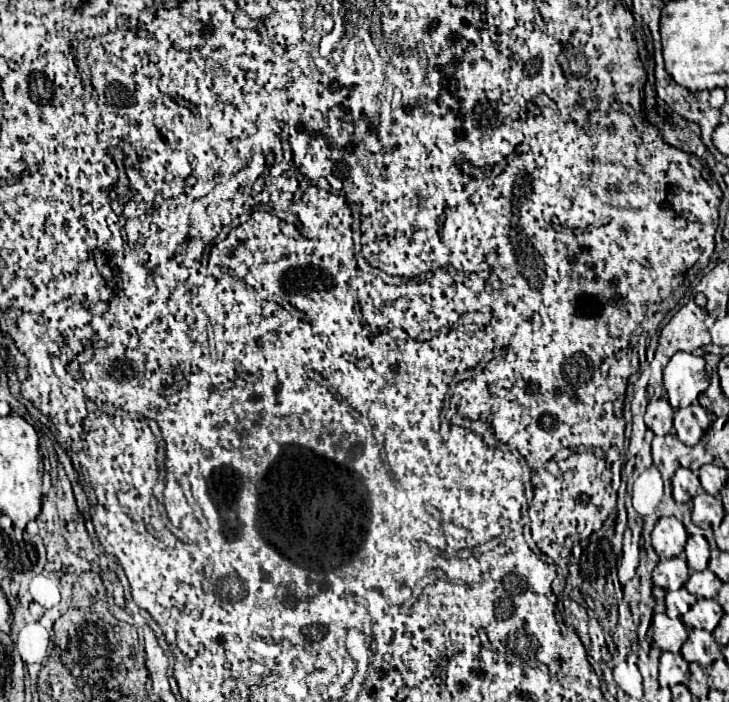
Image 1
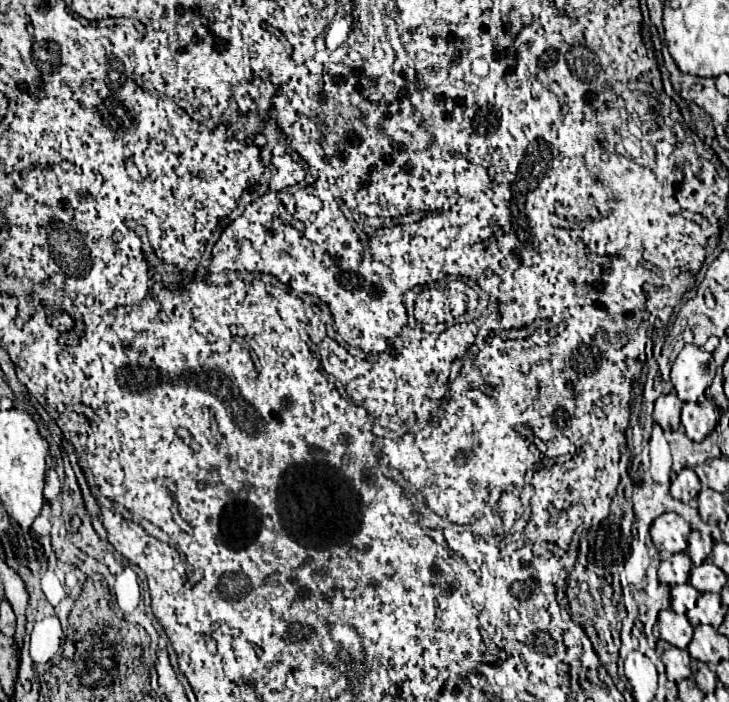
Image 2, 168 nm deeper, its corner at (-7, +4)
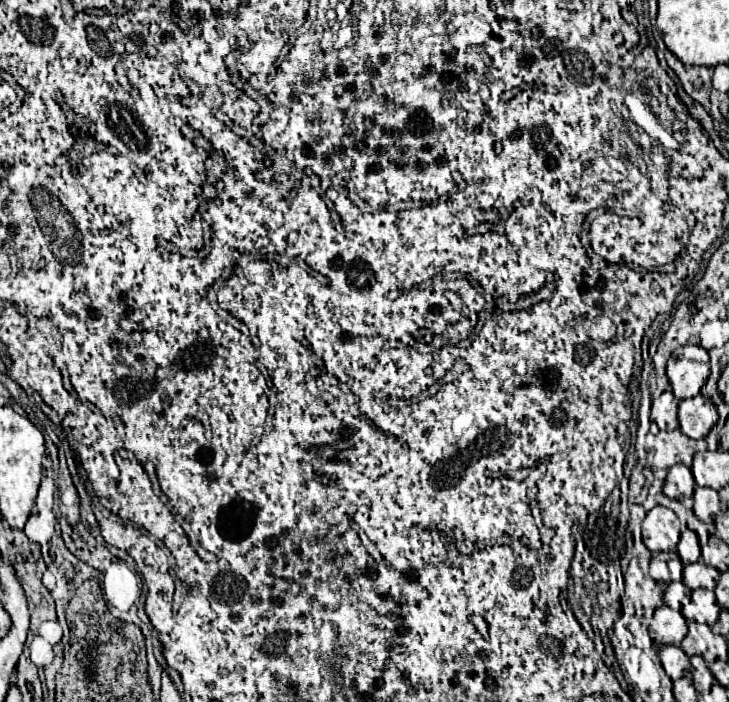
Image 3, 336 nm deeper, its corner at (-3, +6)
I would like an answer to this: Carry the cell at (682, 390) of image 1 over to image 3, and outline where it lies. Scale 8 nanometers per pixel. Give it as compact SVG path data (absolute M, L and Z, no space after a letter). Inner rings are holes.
M680 346L668 358L666 374L672 386L672 392L678 400L698 396L700 388L706 384L710 374L708 352L702 346Z

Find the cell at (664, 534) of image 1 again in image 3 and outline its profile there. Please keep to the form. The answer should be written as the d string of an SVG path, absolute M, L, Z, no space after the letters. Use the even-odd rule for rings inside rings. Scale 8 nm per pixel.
M656 506L642 522L642 540L650 552L676 550L680 538L680 522L670 508Z

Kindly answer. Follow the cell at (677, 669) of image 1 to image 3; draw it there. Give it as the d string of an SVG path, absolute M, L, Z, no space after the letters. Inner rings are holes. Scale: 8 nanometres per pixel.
M663 645L658 651L658 655L666 674L672 680L682 678L690 670L690 660L684 654L684 650L678 646Z

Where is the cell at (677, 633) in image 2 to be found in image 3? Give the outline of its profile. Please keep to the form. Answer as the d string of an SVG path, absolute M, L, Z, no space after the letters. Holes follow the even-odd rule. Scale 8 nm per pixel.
M668 606L658 608L650 620L650 626L648 626L650 638L658 644L680 646L686 632L688 632L688 626L686 626L684 616L676 610L670 610Z

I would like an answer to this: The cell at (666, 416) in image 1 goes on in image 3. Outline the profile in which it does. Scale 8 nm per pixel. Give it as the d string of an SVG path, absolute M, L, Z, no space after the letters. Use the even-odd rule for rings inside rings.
M664 392L660 398L652 402L652 420L658 424L660 430L676 430L678 428L678 398L672 392Z

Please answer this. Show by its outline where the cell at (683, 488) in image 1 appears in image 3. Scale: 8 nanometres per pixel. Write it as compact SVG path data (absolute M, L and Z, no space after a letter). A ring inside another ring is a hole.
M676 464L668 470L666 482L664 482L664 494L672 500L692 498L694 486L696 486L696 482L694 482L692 470L686 468L684 464Z

